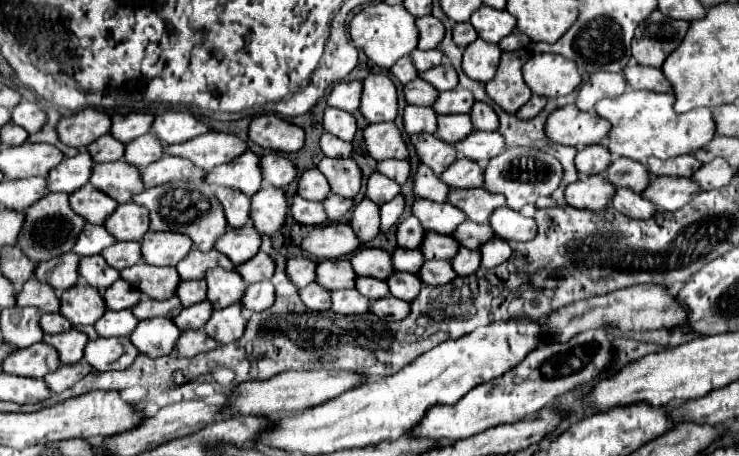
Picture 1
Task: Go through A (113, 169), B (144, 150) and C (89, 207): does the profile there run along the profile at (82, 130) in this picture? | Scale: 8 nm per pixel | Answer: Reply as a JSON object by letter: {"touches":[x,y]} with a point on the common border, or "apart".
{"A":"apart","B":"apart","C":"apart"}

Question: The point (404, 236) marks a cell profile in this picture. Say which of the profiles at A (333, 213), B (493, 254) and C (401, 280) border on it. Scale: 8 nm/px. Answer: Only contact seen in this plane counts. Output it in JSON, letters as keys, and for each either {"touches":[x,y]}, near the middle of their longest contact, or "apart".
{"A":"apart","B":"apart","C":"apart"}

